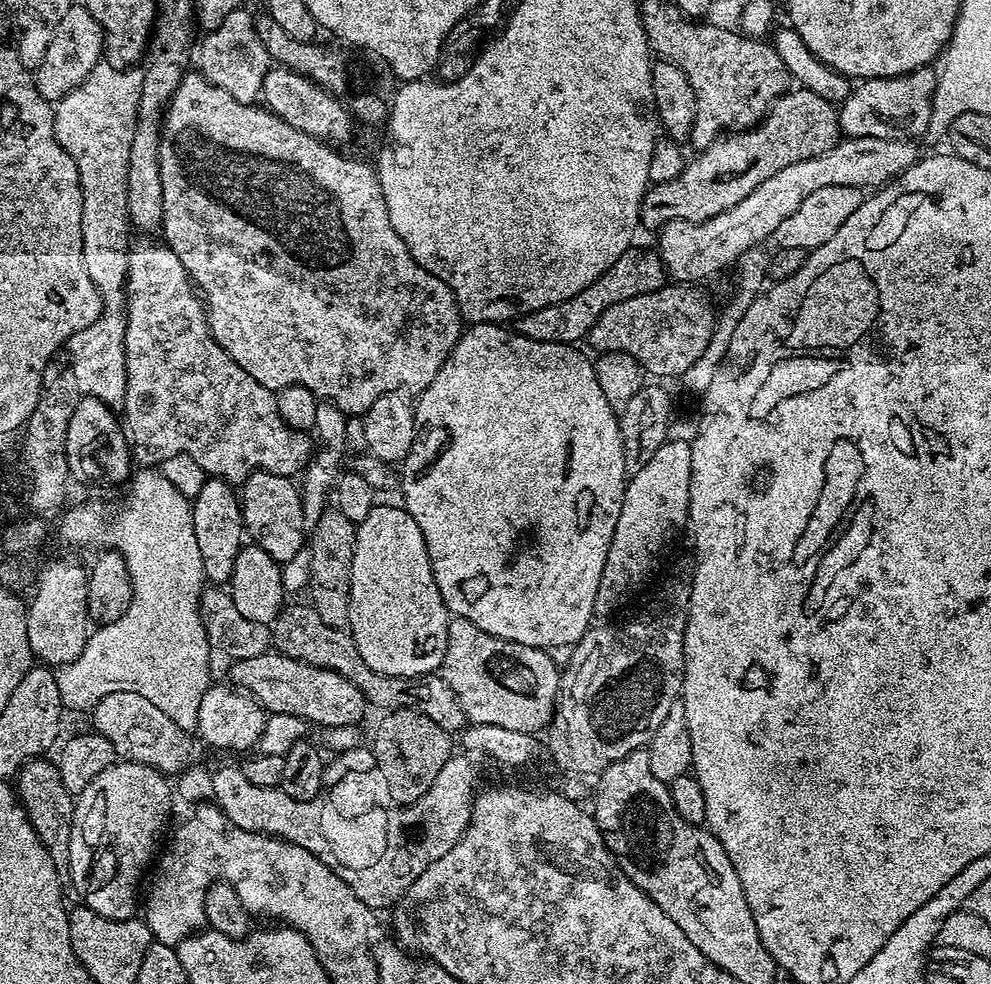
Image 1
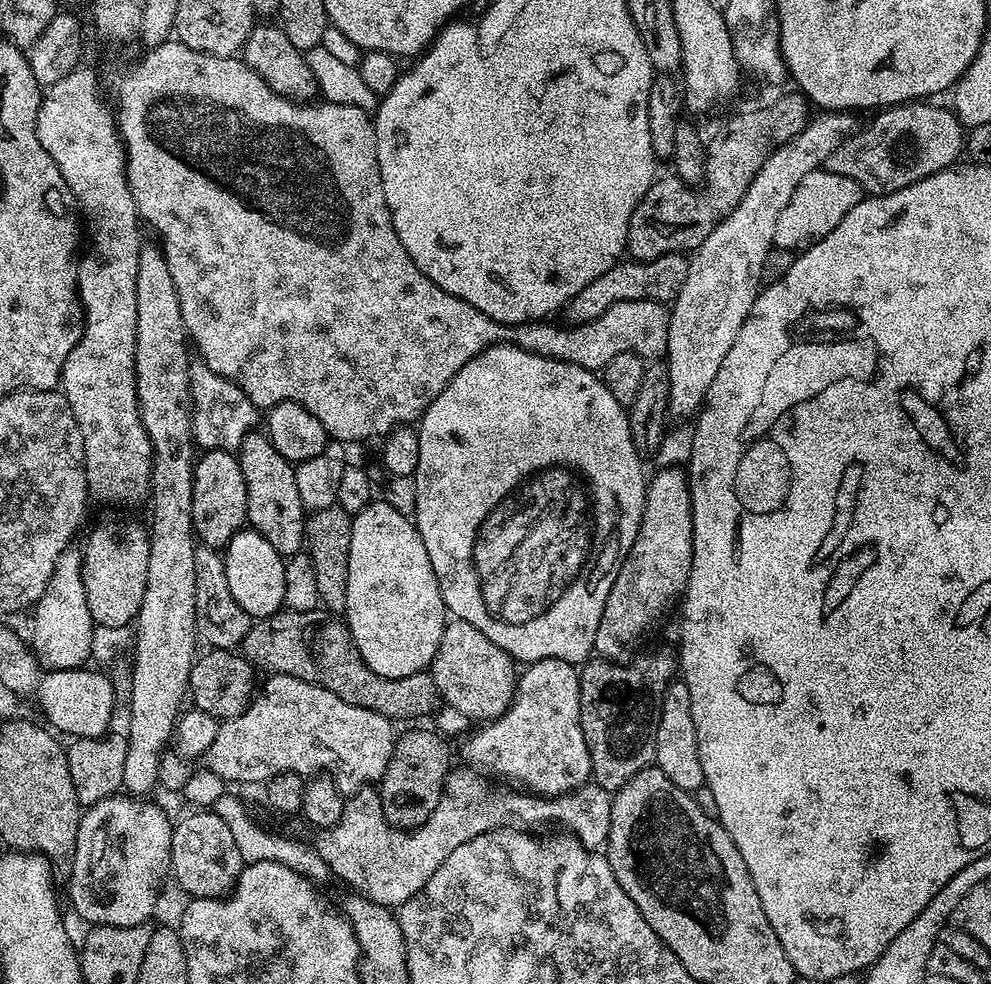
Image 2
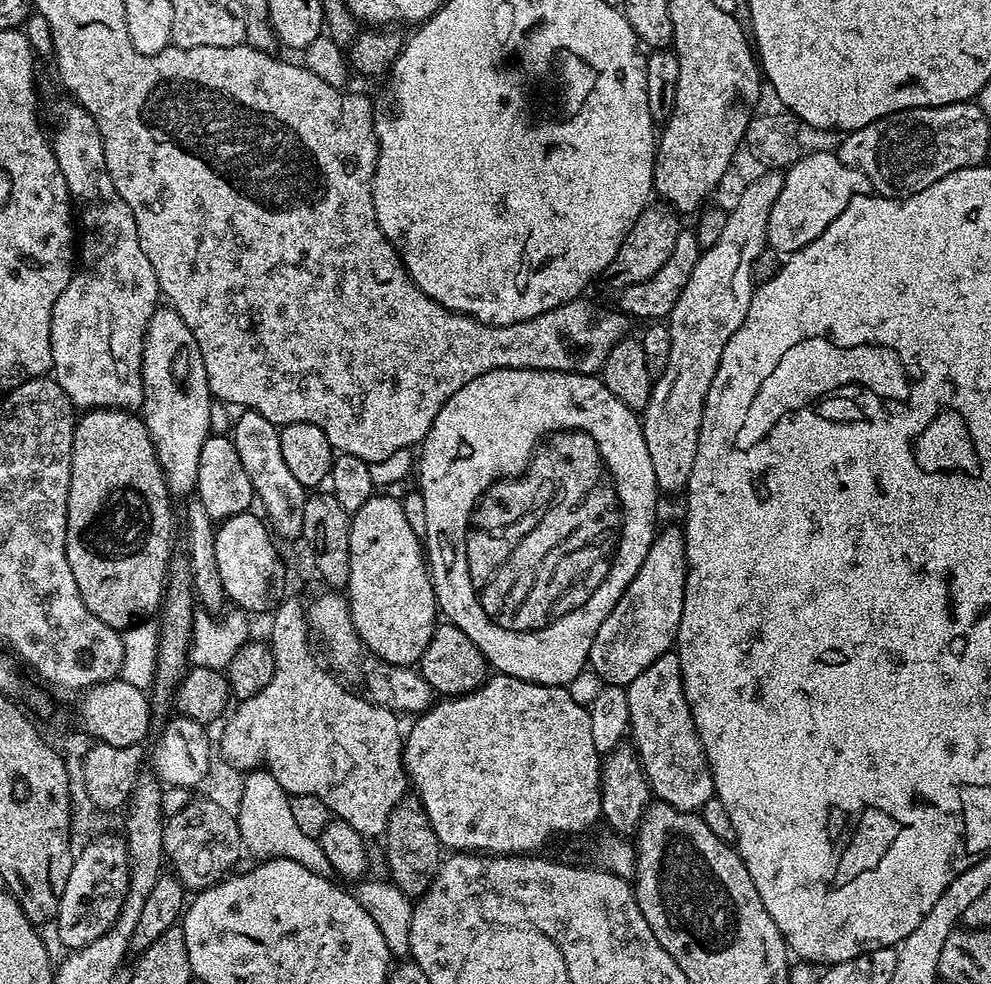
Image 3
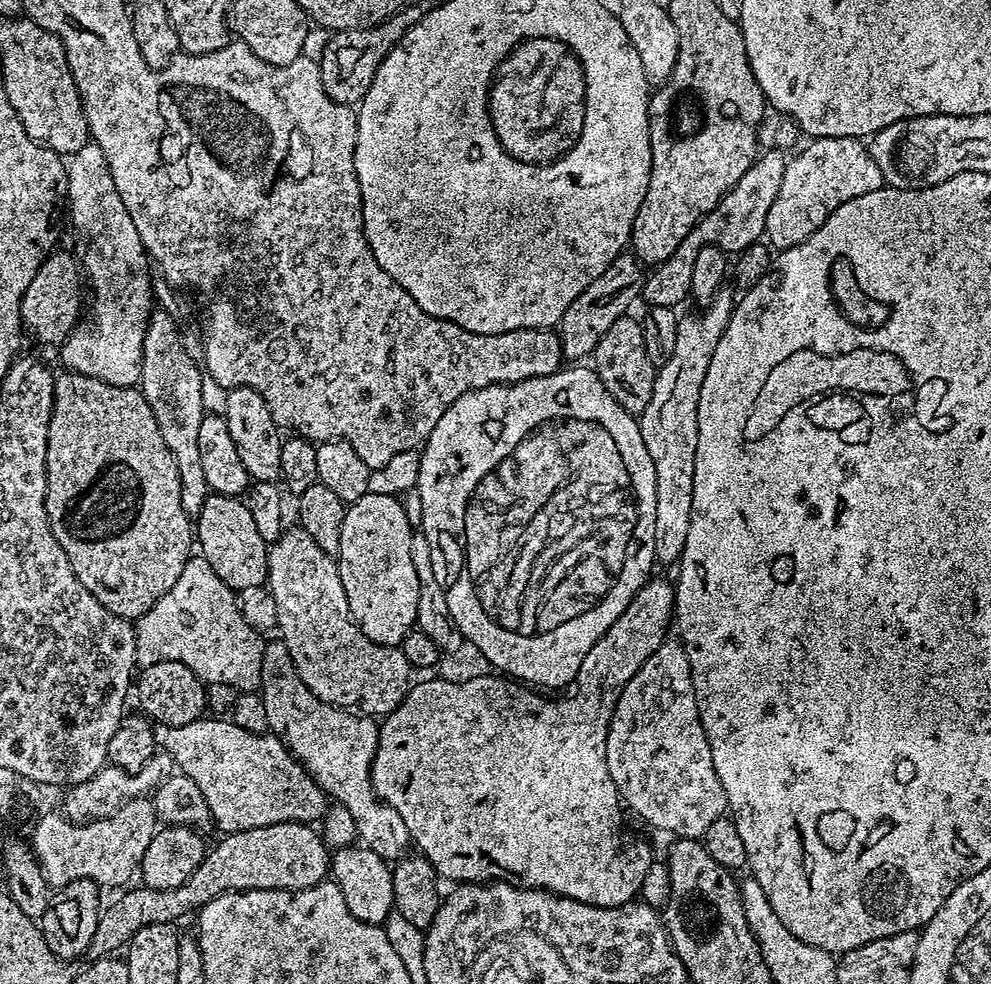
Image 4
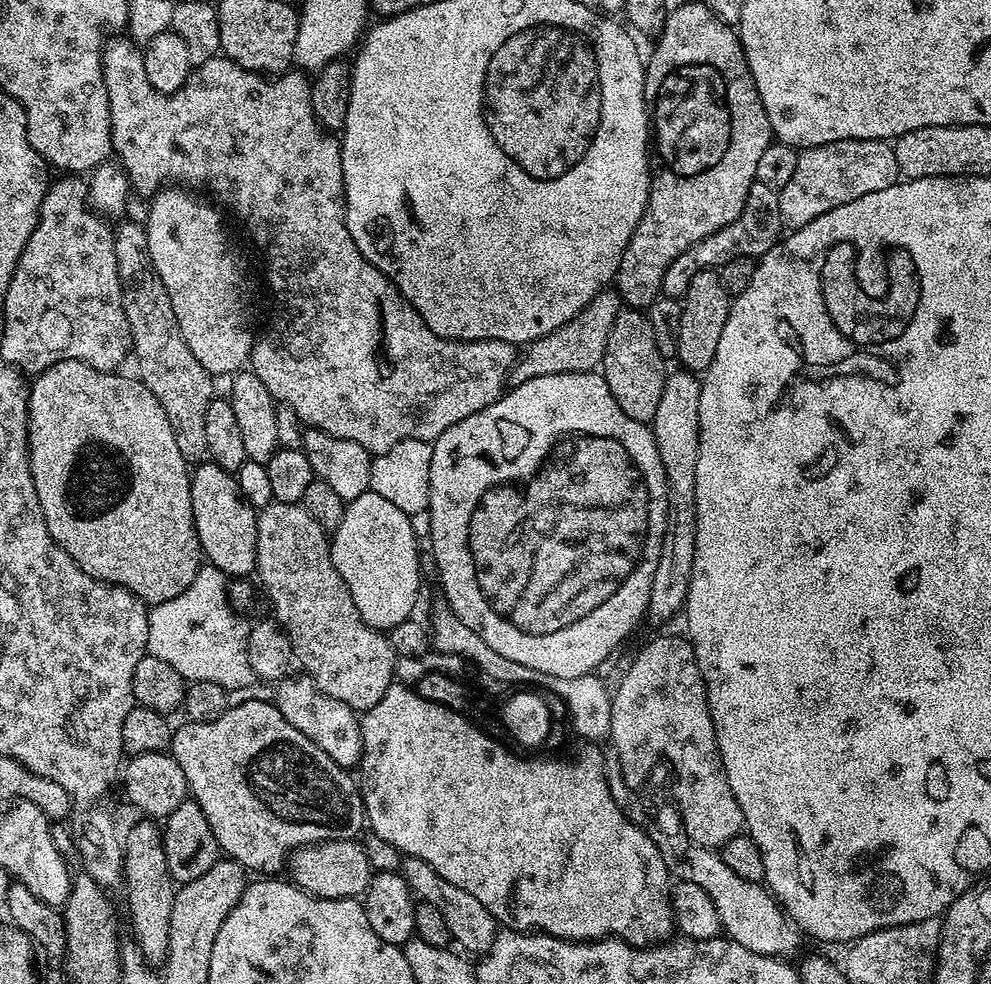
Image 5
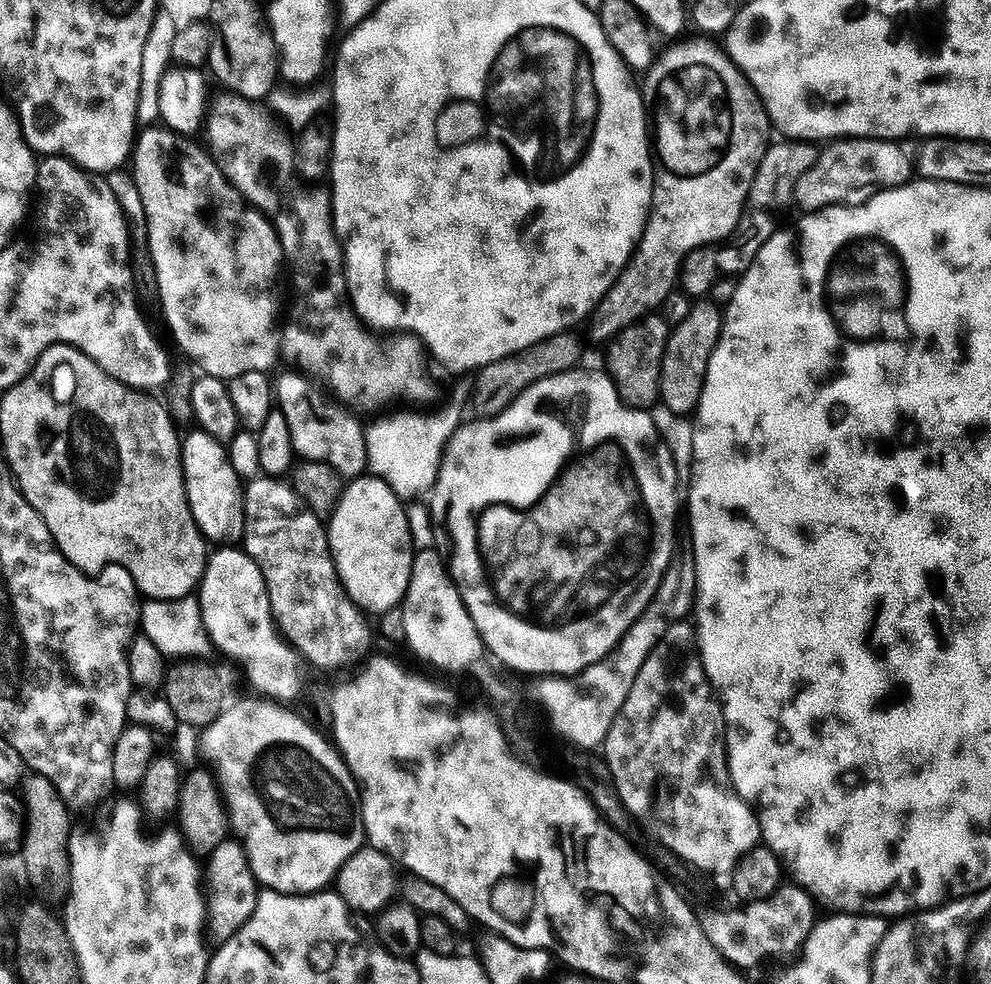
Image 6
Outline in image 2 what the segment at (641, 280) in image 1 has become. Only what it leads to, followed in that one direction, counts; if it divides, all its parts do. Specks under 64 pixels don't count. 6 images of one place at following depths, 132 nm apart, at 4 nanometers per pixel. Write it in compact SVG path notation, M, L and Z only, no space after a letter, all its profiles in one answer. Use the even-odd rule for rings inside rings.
M671 252L662 258L653 260L621 259L620 263L615 264L610 270L606 270L606 274L594 278L594 282L590 282L590 286L586 286L586 290L578 290L578 294L574 294L574 298L570 298L570 302L562 309L562 316L565 316L563 319L568 324L590 322L594 318L606 314L606 310L610 310L610 306L614 306L618 302L653 300L665 306L671 305L672 301L676 299L676 295L682 290L682 282L686 282L688 261L689 257L679 252Z

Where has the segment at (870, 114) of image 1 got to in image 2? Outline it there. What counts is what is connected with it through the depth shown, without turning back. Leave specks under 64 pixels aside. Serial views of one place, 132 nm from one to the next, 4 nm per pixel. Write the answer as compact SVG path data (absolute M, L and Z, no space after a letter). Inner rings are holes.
M817 111L809 119L807 126L794 138L773 149L766 162L762 164L762 169L758 170L758 174L754 174L754 182L750 182L746 194L742 194L742 202L738 202L732 213L725 220L721 220L715 230L700 243L699 248L691 253L686 282L682 282L682 290L672 301L668 313L668 410L673 417L676 415L692 418L699 413L710 390L710 382L714 382L718 366L722 366L722 358L726 358L730 346L734 346L734 338L738 338L738 330L742 330L742 322L754 306L758 289L762 284L762 262L766 262L766 254L774 247L774 226L778 226L778 217L782 215L786 202L790 202L794 190L798 190L798 182L802 182L806 174L810 174L816 168L825 167L830 154L834 154L834 150L838 150L838 146L842 146L842 142L846 142L848 136L858 131L856 119L857 117L850 112Z

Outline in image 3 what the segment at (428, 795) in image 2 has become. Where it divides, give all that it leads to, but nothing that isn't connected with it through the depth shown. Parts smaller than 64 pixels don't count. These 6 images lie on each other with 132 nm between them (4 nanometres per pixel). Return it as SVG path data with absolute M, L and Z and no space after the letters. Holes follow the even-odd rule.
M405 795L403 800L388 819L388 828L382 837L383 843L388 843L388 872L393 884L398 886L410 898L423 896L432 879L440 872L442 863L442 845L434 834L434 826L430 826L430 818L426 810L420 805L415 795Z

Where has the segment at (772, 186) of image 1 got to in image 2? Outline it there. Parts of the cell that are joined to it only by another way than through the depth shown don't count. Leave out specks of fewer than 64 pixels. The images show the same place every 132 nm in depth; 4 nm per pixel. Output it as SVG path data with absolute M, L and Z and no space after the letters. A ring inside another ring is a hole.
M909 102L877 111L868 125L861 127L852 136L830 154L826 165L834 174L846 174L846 178L854 178L864 188L865 193L874 196L894 194L930 174L940 172L944 168L953 167L961 159L965 151L966 128L956 117L951 107L939 108L936 102Z

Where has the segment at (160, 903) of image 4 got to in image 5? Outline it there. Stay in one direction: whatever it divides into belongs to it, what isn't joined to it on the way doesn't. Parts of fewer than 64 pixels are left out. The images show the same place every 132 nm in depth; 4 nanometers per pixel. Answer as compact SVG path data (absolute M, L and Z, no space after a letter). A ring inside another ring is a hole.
M327 840L322 844L308 845L293 852L288 862L292 868L291 881L314 897L324 897L327 900L351 899L363 895L372 877L372 867L365 853L363 843L355 840Z

